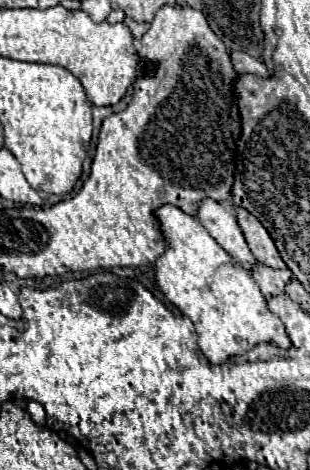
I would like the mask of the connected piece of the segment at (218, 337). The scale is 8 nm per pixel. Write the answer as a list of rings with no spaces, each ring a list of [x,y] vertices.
[[[171,204],[159,206],[153,216],[167,242],[165,252],[155,262],[157,284],[167,300],[191,318],[199,336],[199,348],[211,364],[221,364],[229,356],[245,354],[261,342],[273,342],[283,348],[291,346],[283,322],[269,312],[259,286],[247,270],[209,236],[195,216]]]

